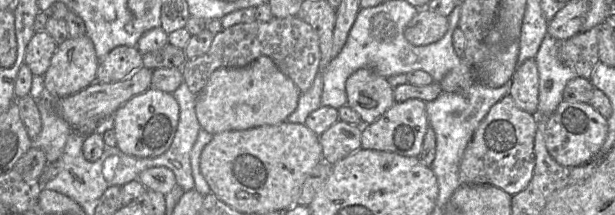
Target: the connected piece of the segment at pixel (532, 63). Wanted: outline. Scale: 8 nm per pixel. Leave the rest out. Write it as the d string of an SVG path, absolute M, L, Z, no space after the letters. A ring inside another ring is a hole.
M528 59L516 68L510 83L508 94L515 105L519 109L535 115L539 102L539 75L535 59Z

